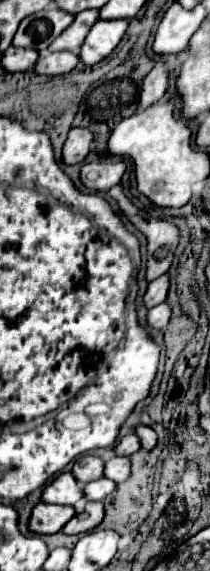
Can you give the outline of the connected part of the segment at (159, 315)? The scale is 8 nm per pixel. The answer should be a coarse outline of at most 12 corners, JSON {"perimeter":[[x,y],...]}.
{"perimeter":[[168,301],[148,311],[146,325],[164,329],[170,321],[172,307]]}

